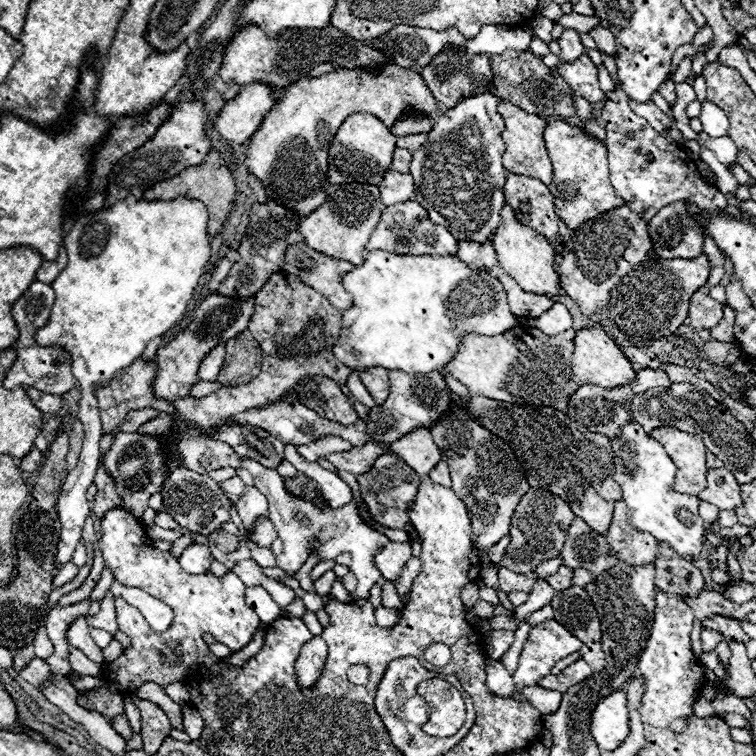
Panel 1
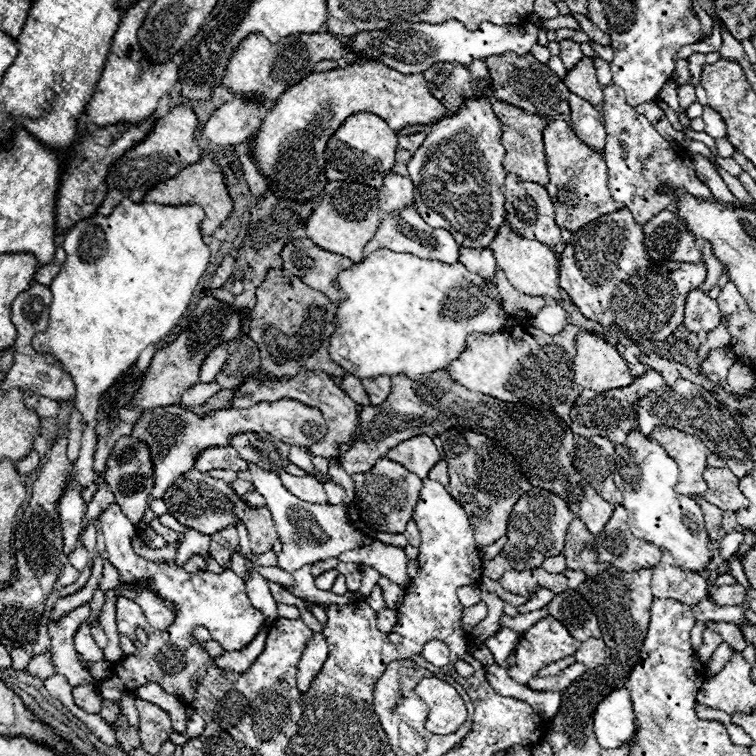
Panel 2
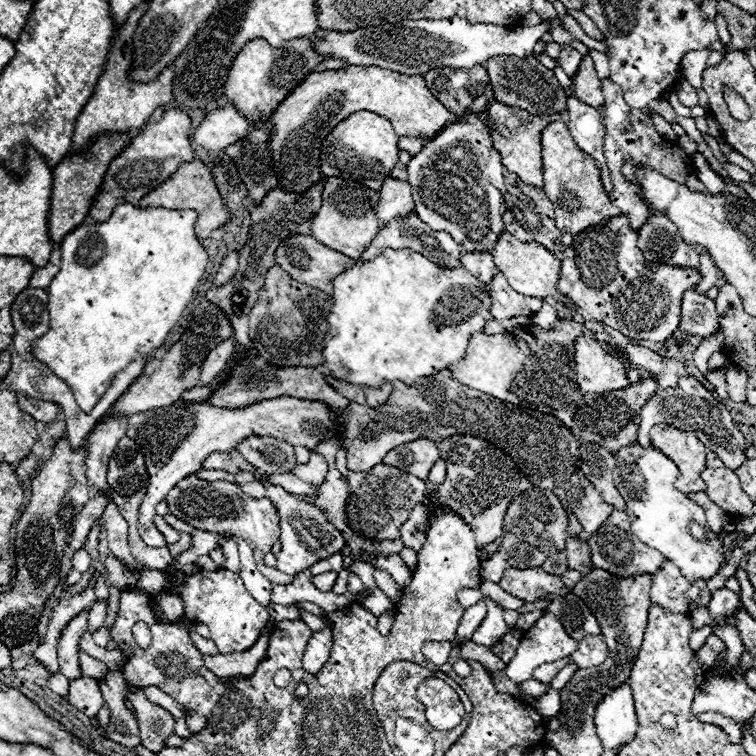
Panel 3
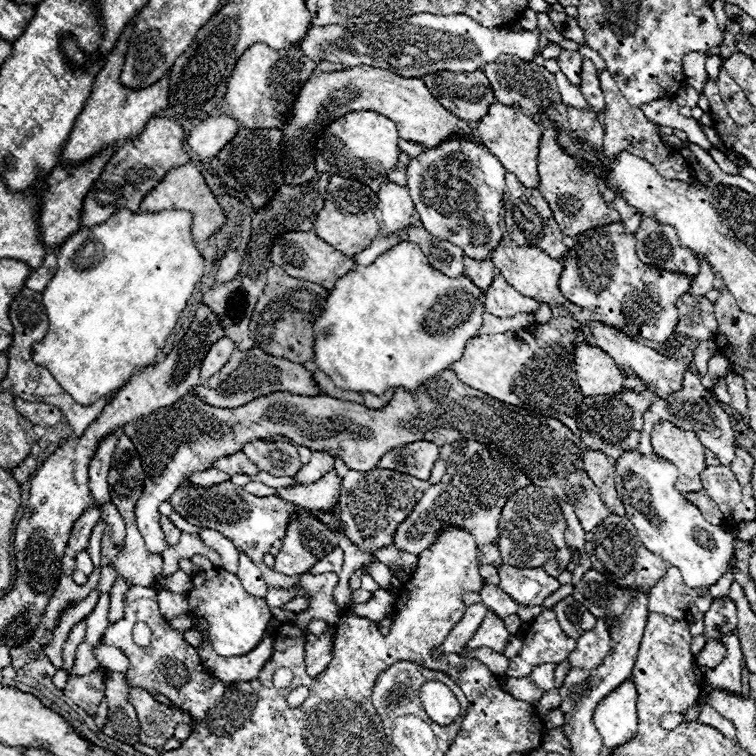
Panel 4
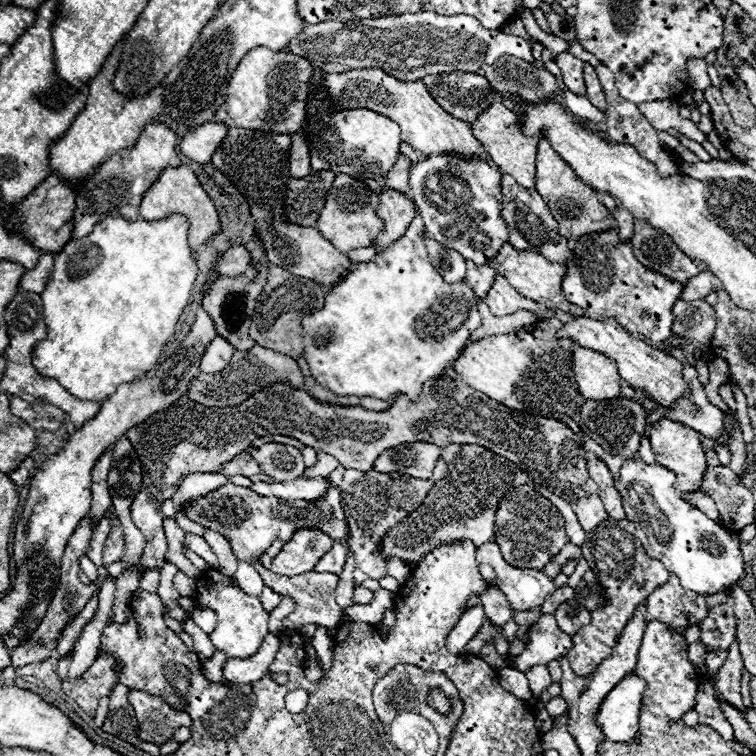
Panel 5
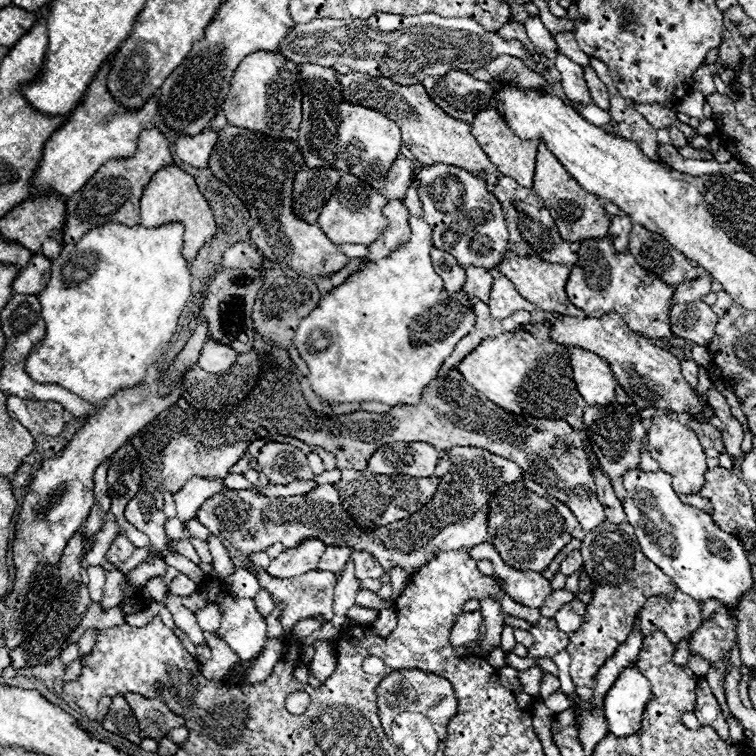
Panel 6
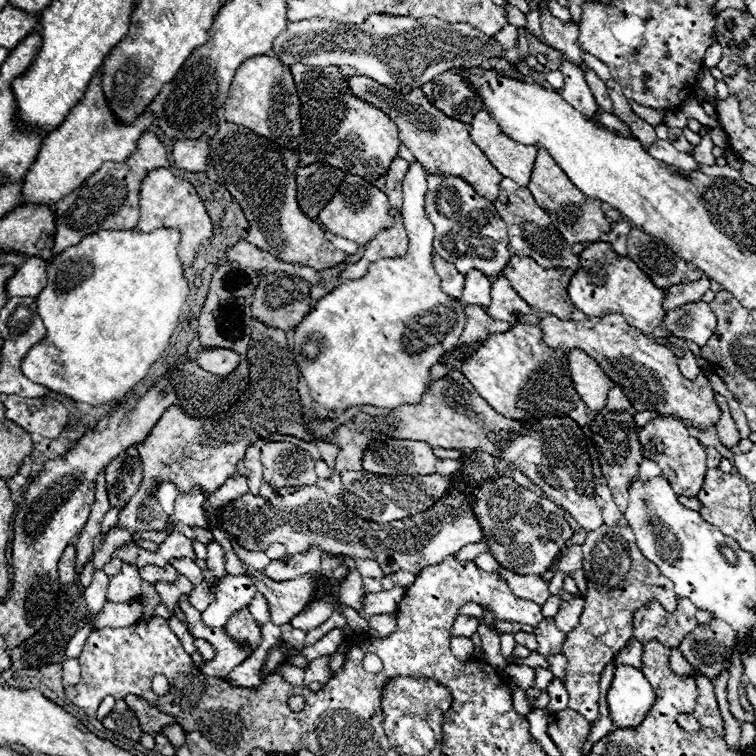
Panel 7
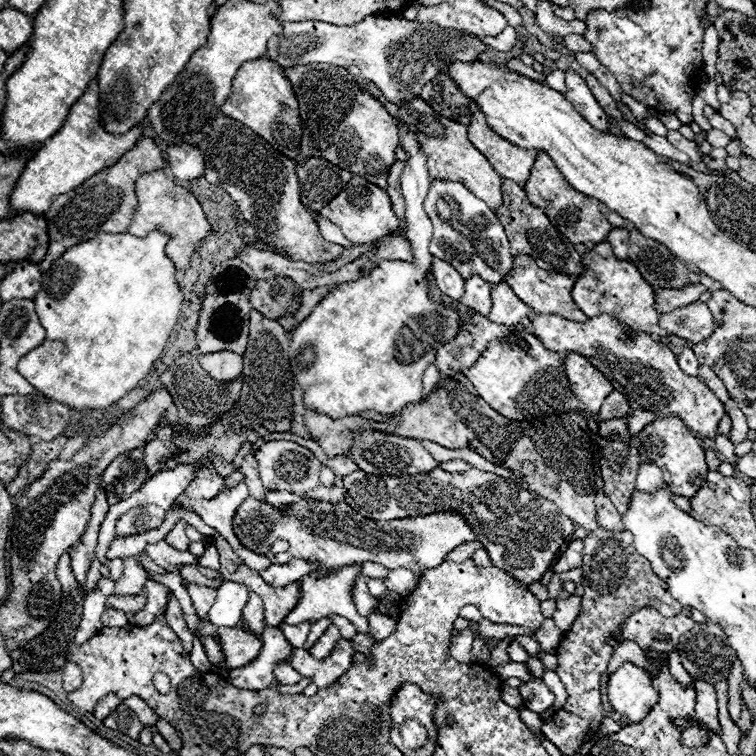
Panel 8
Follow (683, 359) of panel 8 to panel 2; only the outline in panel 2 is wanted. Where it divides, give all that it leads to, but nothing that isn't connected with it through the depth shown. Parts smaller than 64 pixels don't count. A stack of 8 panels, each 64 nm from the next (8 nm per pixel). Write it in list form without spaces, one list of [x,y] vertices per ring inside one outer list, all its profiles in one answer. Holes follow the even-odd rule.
[[[678,380],[674,386],[662,386],[656,392],[648,392],[644,398],[636,402],[636,414],[638,414],[638,426],[642,434],[650,436],[652,428],[664,424],[678,430],[684,430],[690,434],[690,430],[702,432],[700,438],[704,440],[706,448],[720,456],[726,466],[732,470],[734,476],[744,478],[754,468],[754,460],[748,454],[750,452],[750,440],[744,436],[744,430],[734,422],[730,412],[724,404],[720,404],[708,390],[702,386],[696,386],[688,380]]]

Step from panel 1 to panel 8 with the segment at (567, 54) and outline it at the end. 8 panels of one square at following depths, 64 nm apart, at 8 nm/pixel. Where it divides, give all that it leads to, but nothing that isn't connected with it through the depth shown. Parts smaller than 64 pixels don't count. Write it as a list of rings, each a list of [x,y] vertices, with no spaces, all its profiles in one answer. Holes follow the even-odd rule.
[[[572,68],[566,70],[566,92],[564,92],[566,100],[572,102],[572,106],[598,130],[602,132],[610,132],[608,126],[608,116],[602,112],[600,104],[596,102],[596,98],[592,96],[590,88],[586,86],[584,78],[580,78],[578,72],[574,72]]]

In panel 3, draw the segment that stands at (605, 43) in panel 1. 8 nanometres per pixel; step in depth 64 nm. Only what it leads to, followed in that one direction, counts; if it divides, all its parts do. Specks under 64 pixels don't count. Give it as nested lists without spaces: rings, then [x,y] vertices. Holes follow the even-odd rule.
[[[567,9],[567,13],[578,22],[588,36],[594,40],[604,40],[604,34],[598,30],[596,25],[582,11]]]

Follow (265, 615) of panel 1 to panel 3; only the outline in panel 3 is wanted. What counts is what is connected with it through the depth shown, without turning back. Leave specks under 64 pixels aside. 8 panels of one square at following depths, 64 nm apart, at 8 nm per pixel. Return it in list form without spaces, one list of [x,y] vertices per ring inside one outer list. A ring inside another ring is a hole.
[[[236,540],[238,544],[238,552],[240,552],[240,562],[242,562],[242,568],[240,568],[240,578],[244,580],[244,586],[246,590],[252,594],[254,600],[258,600],[262,606],[270,606],[270,594],[272,594],[272,584],[258,572],[256,568],[256,562],[252,558],[252,550],[250,546],[244,542],[244,540]]]

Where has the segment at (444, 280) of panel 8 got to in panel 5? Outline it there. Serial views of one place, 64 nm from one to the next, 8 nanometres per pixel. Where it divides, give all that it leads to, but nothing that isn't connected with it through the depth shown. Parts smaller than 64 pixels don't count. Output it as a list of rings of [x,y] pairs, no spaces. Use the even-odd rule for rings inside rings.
[[[424,236],[424,244],[426,244],[426,250],[428,250],[432,266],[442,276],[446,276],[446,282],[458,282],[458,280],[464,278],[466,262],[464,262],[464,258],[456,250],[444,248],[440,242],[436,242],[430,236]]]

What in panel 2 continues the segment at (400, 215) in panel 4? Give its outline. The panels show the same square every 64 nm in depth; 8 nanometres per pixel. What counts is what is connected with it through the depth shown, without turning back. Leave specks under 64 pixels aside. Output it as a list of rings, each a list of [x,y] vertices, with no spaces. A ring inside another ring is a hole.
[[[388,174],[380,188],[380,206],[384,212],[402,210],[402,206],[414,204],[414,184],[408,176]]]

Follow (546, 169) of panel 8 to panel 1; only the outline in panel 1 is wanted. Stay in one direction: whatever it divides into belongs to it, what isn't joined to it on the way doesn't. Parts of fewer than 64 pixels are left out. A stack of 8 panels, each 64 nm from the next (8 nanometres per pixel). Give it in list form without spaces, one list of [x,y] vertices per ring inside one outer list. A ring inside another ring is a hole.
[[[554,120],[546,126],[544,142],[554,166],[554,180],[548,188],[556,196],[554,204],[558,204],[558,218],[568,228],[578,228],[582,222],[624,204],[608,178],[608,150],[604,142],[588,136],[582,128],[566,124],[564,120]]]

